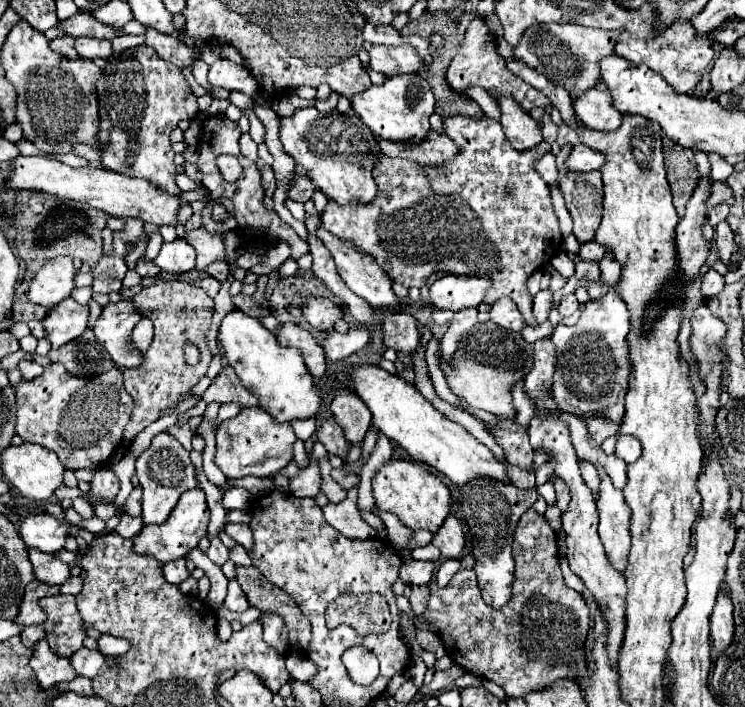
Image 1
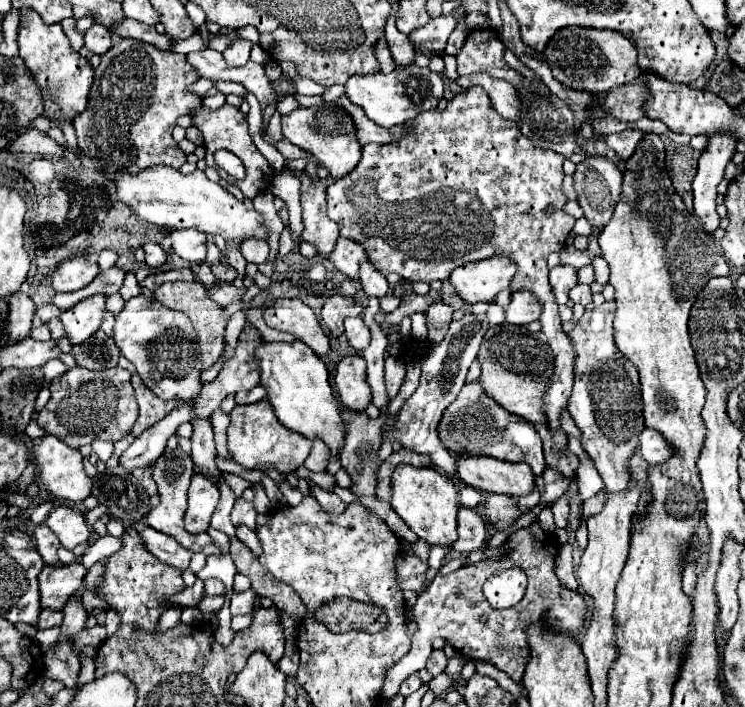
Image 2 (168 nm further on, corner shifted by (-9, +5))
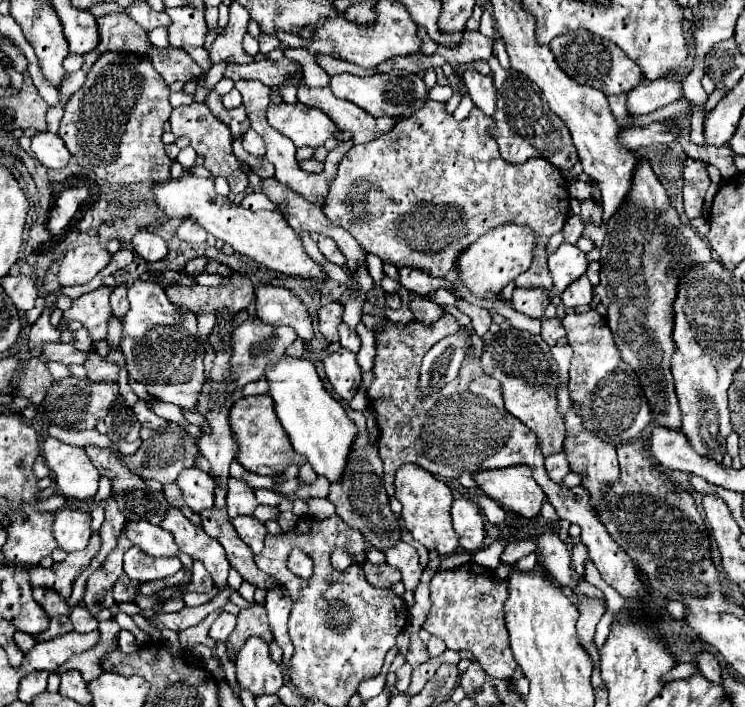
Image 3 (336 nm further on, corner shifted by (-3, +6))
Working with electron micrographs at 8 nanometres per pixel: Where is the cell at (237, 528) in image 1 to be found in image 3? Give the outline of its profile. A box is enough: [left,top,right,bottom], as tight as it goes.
[226,478,258,518]

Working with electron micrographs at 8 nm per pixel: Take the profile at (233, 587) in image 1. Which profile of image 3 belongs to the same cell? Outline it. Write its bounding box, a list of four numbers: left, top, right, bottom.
[208,612,236,642]

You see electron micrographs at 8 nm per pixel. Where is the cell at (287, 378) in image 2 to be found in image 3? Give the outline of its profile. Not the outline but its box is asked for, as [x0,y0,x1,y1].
[264,354,358,482]

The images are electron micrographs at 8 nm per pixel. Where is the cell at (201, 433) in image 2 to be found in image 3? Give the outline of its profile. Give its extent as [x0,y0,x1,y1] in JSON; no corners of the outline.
[120,280,204,412]

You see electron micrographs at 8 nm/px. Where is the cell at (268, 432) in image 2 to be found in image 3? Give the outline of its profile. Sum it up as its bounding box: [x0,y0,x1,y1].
[230,394,306,476]

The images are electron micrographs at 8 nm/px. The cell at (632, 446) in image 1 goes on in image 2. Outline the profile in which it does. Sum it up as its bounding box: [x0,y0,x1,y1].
[640,429,674,465]

